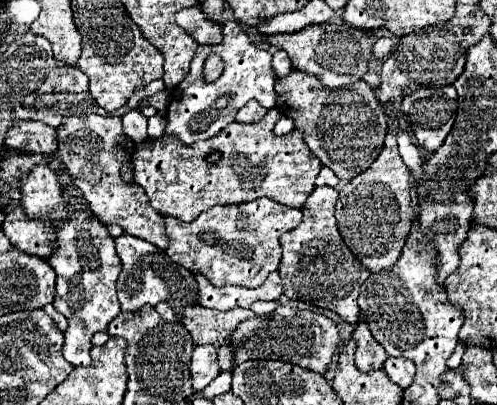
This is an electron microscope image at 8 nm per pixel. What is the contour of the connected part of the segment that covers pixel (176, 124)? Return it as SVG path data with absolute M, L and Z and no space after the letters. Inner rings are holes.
M229 20L223 24L223 42L217 46L199 46L191 62L189 74L173 90L171 102L167 108L167 126L163 136L173 136L181 140L185 146L191 146L199 140L213 138L227 124L233 122L233 116L251 98L257 98L265 108L273 108L275 106L273 82L275 82L275 72L271 68L271 54L255 46L239 22ZM211 54L221 56L221 60L225 62L223 74L215 82L207 82L203 78L203 66L207 56Z

